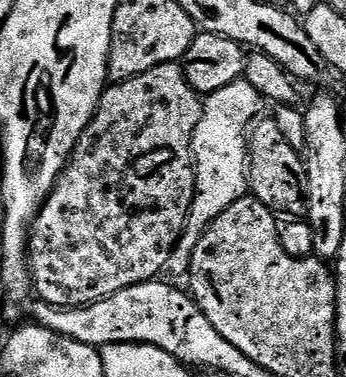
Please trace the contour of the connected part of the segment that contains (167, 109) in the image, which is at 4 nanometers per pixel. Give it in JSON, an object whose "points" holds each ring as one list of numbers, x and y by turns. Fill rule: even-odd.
{"points":[[179,62,153,66,153,70,145,70,145,74,137,74,133,78,120,80,104,88,95,116,81,134,67,162,67,169,59,175,50,198,44,202,37,218,31,221,31,230,27,238,27,262,31,265,31,283,34,295,38,299,58,308,80,308,101,298,109,298,117,294,117,290,125,290,129,286,137,286,145,283,146,280,156,279,160,275,159,271,170,265,171,255,183,236,187,216,191,213,191,203,195,197,195,153,191,151,191,147,193,134,197,130,197,122,201,122,202,113,203,100,200,93,196,92,195,87,189,83,183,73,182,63]]}

